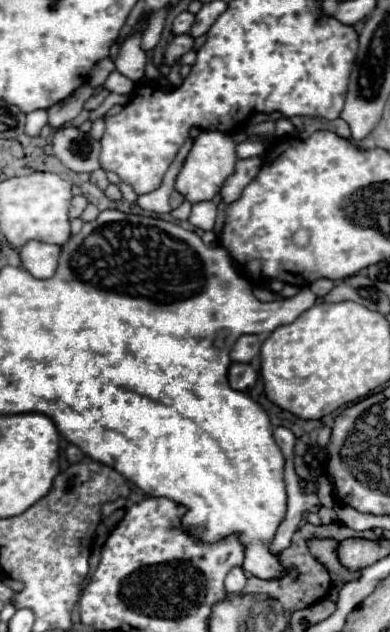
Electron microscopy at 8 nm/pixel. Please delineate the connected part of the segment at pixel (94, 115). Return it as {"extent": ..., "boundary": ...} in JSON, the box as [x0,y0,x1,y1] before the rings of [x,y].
{"extent":[90,93,132,121],"boundary":[[[110,93],[110,95],[104,99],[104,103],[102,103],[96,111],[90,113],[90,119],[94,121],[94,119],[98,119],[100,115],[106,115],[114,105],[126,105],[130,99],[132,99],[132,95],[116,95],[116,93]]]}

